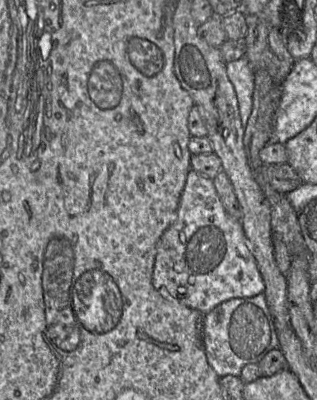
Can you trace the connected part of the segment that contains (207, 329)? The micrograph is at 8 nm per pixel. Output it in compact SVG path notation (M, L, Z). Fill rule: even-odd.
M264 293L249 298L227 300L206 313L202 340L207 361L219 377L239 377L246 364L257 364L265 354L278 349L279 338Z

